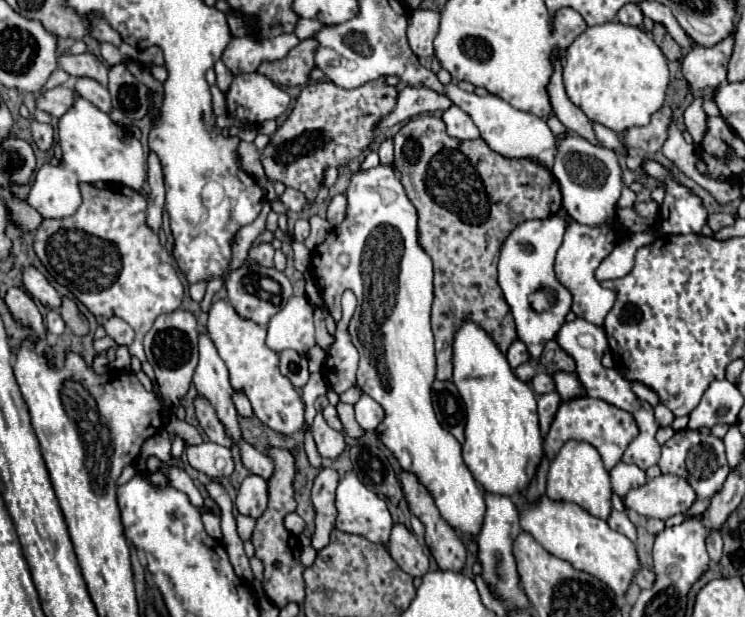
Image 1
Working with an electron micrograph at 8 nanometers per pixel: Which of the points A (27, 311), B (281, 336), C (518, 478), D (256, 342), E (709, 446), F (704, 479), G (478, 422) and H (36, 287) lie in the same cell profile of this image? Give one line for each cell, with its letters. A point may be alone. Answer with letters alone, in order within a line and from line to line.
A
B
C G
D
E F
H

